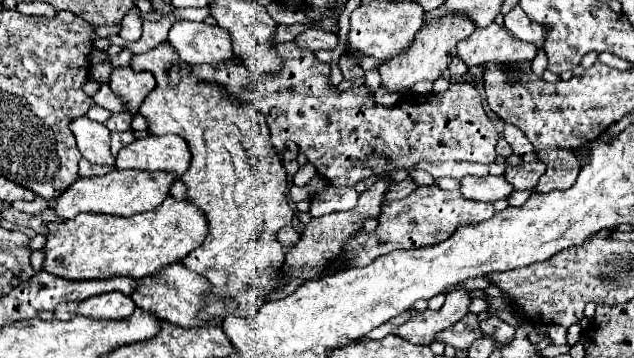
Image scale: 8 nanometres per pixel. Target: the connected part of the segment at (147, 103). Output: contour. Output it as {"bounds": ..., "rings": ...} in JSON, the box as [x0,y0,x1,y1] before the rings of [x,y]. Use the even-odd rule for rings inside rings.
{"bounds":[132,42,294,314],"rings":[[[164,42],[152,48],[146,54],[132,56],[132,68],[136,70],[150,70],[156,76],[158,86],[146,96],[146,100],[140,106],[140,114],[148,120],[148,128],[156,136],[176,134],[182,136],[192,152],[192,166],[186,170],[182,180],[188,186],[188,198],[200,206],[208,218],[210,232],[204,240],[204,244],[198,250],[192,250],[182,262],[186,268],[202,274],[212,284],[212,294],[218,298],[234,298],[242,312],[238,314],[254,314],[266,298],[262,298],[262,290],[270,290],[274,286],[274,274],[284,264],[284,248],[278,242],[278,230],[288,226],[292,222],[294,210],[288,202],[288,182],[286,182],[286,170],[280,164],[280,154],[274,150],[268,134],[266,120],[260,110],[242,106],[238,102],[230,102],[226,98],[224,90],[218,90],[218,86],[198,86],[190,74],[190,66],[186,68],[186,74],[182,74],[182,82],[178,88],[170,88],[166,82],[166,66],[170,62],[180,62],[174,48]],[[258,290],[258,298],[248,298],[248,292]]]}

